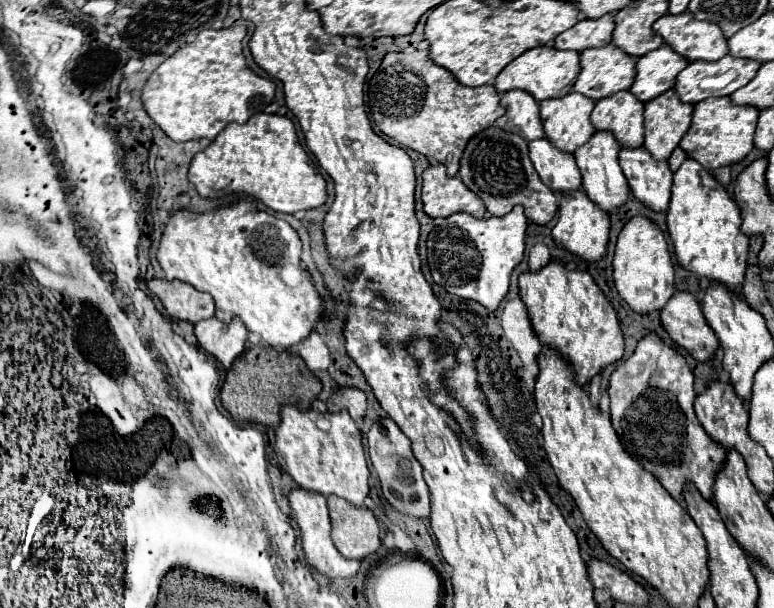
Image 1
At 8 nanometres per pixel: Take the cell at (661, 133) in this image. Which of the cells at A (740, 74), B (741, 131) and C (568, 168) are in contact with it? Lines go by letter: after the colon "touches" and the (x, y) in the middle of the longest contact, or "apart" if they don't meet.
A: touches (681, 100)
B: touches (688, 127)
C: apart

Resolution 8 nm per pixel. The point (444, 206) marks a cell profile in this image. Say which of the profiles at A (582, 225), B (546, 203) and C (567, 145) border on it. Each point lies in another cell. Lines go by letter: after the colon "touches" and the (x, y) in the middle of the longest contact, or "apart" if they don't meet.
A: apart
B: touches (472, 191)
C: apart

